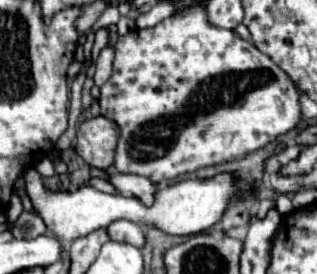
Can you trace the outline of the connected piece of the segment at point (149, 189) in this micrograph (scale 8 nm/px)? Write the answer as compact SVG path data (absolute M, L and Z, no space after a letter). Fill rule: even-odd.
M111 170L109 174L111 174L111 184L119 190L121 196L139 198L145 206L151 206L155 202L157 184L153 184L149 178L135 174L115 174L115 170Z

